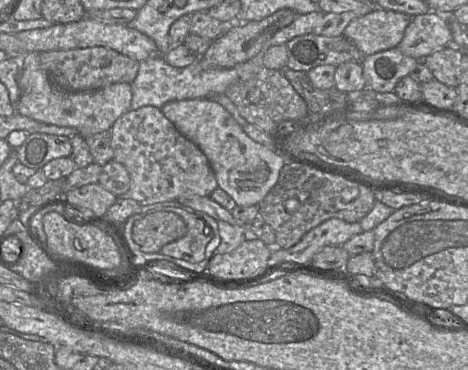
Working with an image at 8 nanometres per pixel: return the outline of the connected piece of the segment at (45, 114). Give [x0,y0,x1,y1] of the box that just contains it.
[17,52,131,137]

